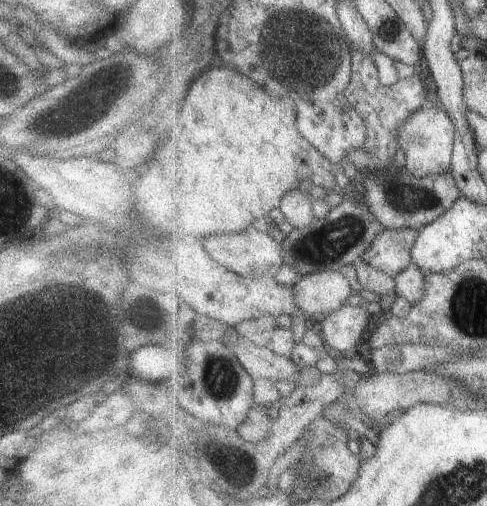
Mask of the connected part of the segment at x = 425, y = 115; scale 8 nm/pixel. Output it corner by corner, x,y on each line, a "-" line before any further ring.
438,102
432,104
432,107
425,105
417,113
411,115
403,123
397,139
399,139
400,148
405,153
404,170
418,178
443,175
443,173
449,172
454,154
455,125
451,115
447,113
447,109
440,106

